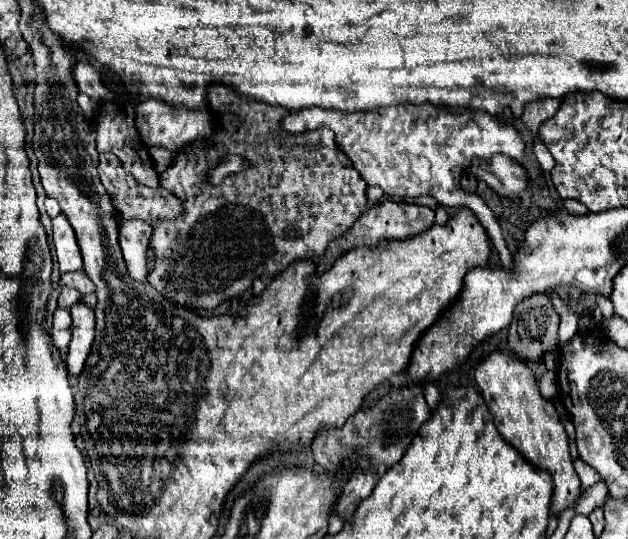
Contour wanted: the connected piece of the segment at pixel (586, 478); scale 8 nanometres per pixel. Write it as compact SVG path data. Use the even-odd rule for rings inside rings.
M580 456L574 460L574 468L576 468L576 472L578 472L578 478L580 478L580 482L582 482L582 488L590 488L590 486L594 486L596 482L600 482L600 474L598 474L592 466L588 466Z

